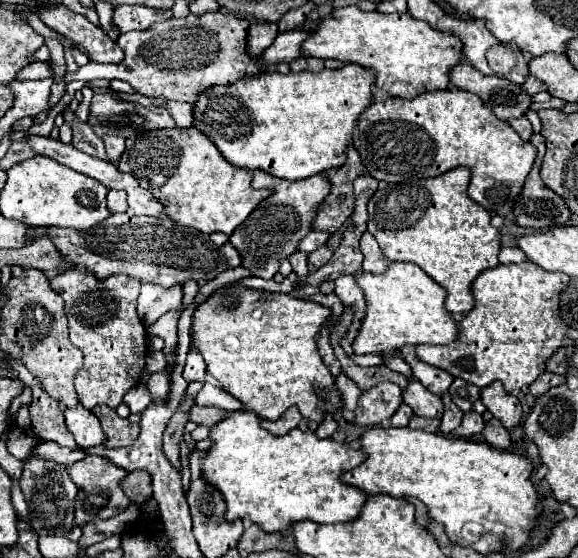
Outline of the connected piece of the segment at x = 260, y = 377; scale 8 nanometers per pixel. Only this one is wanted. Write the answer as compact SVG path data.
M225 285L195 309L191 345L201 351L207 363L207 373L215 377L227 393L237 397L249 411L257 413L261 419L277 421L291 405L297 405L305 419L321 423L327 413L339 419L345 411L341 391L335 387L335 377L323 363L315 343L319 329L329 321L329 317L331 311L313 301L295 299L285 293L253 291L241 285Z

